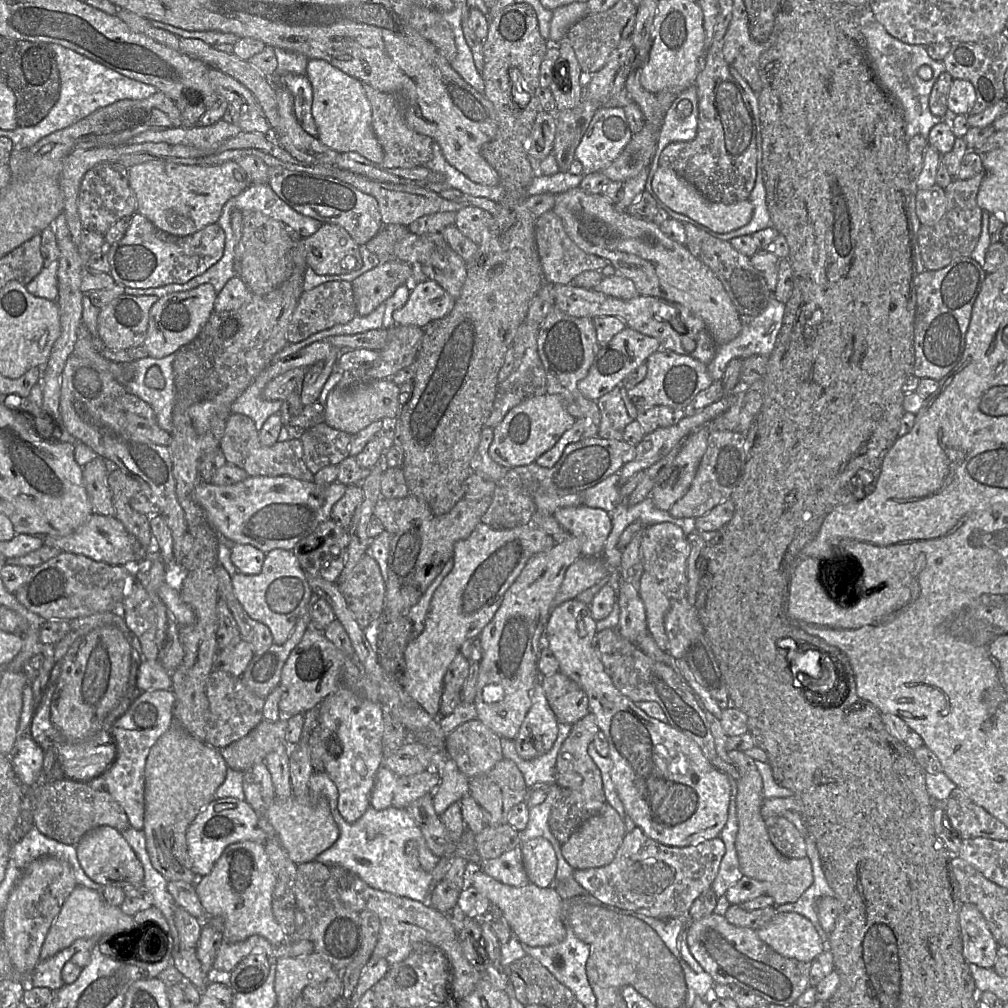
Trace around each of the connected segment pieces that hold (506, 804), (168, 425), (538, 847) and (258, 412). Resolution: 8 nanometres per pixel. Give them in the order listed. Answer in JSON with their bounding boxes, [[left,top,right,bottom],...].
[[469,758,528,826],[126,353,176,434],[519,837,558,888],[231,369,283,432]]

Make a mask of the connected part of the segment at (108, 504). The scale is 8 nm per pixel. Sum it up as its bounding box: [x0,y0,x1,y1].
[83,456,114,516]

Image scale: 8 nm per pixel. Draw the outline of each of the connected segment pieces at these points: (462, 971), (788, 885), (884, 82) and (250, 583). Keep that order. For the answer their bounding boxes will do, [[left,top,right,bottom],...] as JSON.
[[328,865,485,1002],[728,750,813,905],[860,18,957,144],[232,549,314,645]]

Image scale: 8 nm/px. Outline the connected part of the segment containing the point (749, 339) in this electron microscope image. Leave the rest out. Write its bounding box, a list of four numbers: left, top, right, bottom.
[707,296,785,381]

